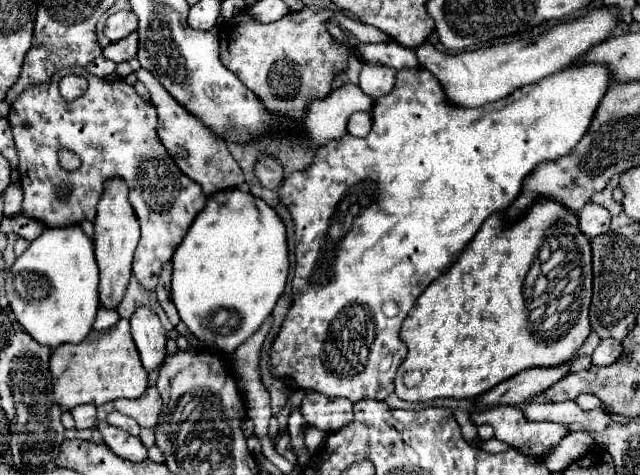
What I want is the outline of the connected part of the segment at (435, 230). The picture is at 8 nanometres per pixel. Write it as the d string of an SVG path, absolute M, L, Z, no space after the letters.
M583 63L583 65L573 65L567 67L559 73L553 73L533 85L525 85L521 89L515 89L509 97L503 97L501 101L493 101L487 105L481 105L481 109L469 109L455 105L447 99L445 89L437 81L437 77L425 69L405 69L397 73L395 87L391 93L375 99L373 105L373 127L365 139L351 141L351 135L345 135L345 141L341 145L325 145L317 157L313 157L313 163L309 165L307 171L303 173L293 173L283 181L281 187L281 199L287 205L287 209L293 215L295 221L295 277L293 277L293 305L281 325L281 331L273 343L271 351L271 365L273 373L283 379L285 385L295 387L295 389L313 389L319 391L327 397L347 397L351 403L359 399L385 399L389 393L393 393L393 381L399 365L407 357L407 345L403 343L399 329L403 319L407 317L409 309L413 307L415 299L423 293L423 289L435 281L441 273L445 273L457 257L463 253L467 243L475 237L483 221L497 211L505 211L511 207L511 203L517 199L521 193L525 177L529 177L537 165L545 161L555 161L557 157L563 157L565 153L571 153L575 145L581 141L581 137L587 133L593 113L597 111L605 91L609 89L611 81L611 71L607 65L597 65L597 63Z

